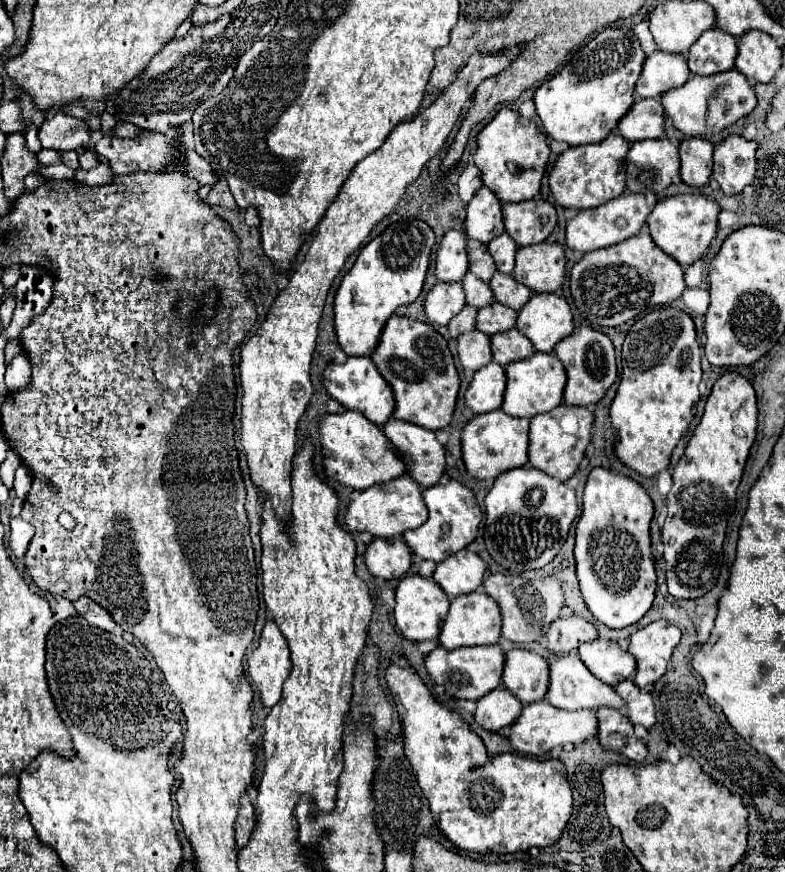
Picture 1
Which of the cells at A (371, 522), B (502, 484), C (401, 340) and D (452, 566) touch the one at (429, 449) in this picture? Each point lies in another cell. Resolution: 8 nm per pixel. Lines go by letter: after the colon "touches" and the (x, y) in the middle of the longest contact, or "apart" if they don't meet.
A: touches (415, 481)
B: apart
C: touches (414, 423)
D: apart

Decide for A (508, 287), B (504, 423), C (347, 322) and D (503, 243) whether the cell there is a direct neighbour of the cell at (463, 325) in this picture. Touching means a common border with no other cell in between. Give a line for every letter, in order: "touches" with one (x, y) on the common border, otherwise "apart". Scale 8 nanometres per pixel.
A: apart
B: apart
C: apart
D: apart

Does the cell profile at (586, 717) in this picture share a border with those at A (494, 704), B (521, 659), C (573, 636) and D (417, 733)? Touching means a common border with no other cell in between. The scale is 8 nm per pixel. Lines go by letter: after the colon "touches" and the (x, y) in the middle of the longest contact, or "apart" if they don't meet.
A: touches (518, 717)
B: touches (534, 701)
C: apart
D: touches (531, 755)

